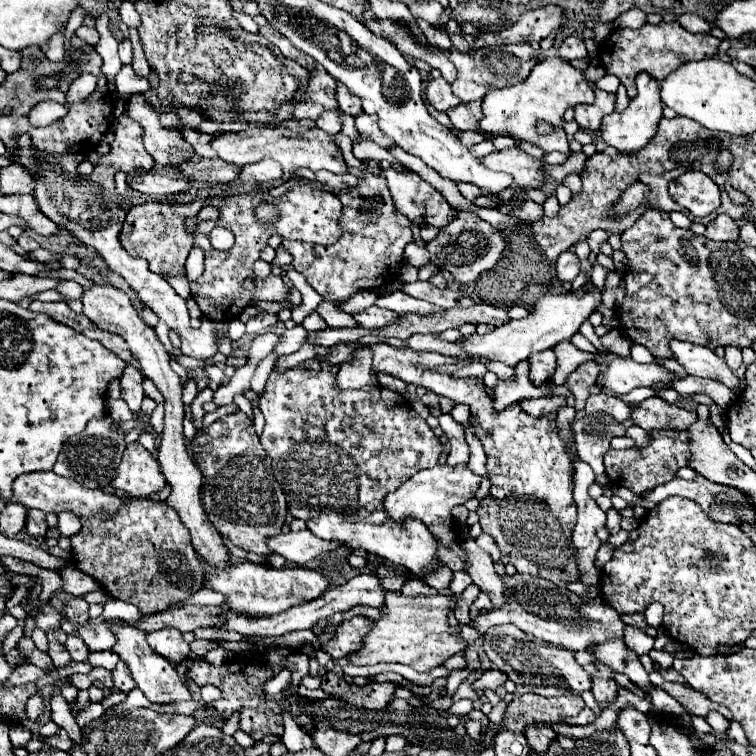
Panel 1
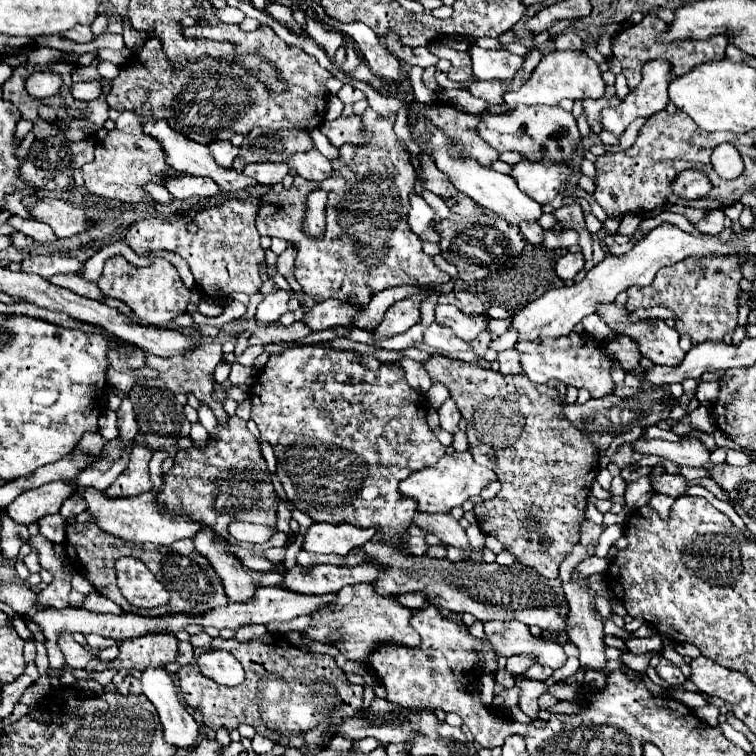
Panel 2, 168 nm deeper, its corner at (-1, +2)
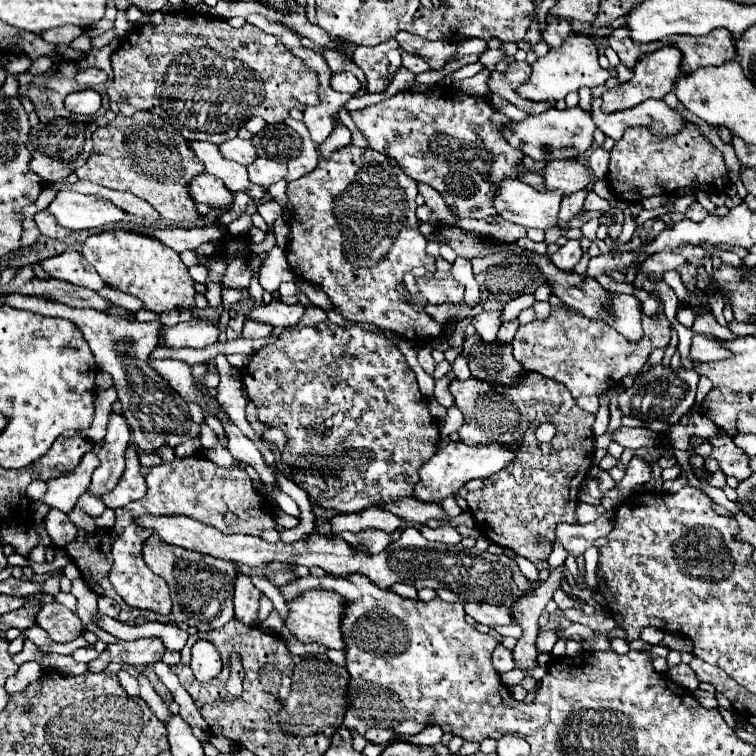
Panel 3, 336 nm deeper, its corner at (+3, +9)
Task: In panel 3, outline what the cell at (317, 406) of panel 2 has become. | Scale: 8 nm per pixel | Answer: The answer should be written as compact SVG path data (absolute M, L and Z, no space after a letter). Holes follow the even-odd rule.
M323 321L323 323L317 323L313 327L297 325L297 327L285 329L275 343L265 345L257 353L253 353L251 361L241 369L241 379L243 379L243 385L247 389L249 399L255 403L255 407L259 411L259 419L263 423L271 425L271 427L279 427L289 437L289 443L287 443L285 453L281 457L283 457L285 463L289 463L293 467L293 481L309 497L313 497L319 507L337 509L337 511L343 511L343 513L357 513L361 509L381 505L387 499L401 499L405 495L413 495L413 487L419 479L419 475L417 475L419 467L423 463L427 463L437 449L437 441L439 441L439 429L437 427L439 427L439 423L431 417L431 413L427 409L427 399L421 395L421 391L417 387L415 373L407 367L405 357L381 331L373 333L373 331L359 327L357 323L335 325L331 321Z

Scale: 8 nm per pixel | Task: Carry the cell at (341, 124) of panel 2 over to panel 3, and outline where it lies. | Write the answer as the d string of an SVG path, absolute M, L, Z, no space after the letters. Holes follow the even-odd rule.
M431 89L431 91L423 91L423 93L421 93L421 91L401 91L401 93L389 97L389 99L381 101L381 103L369 105L369 107L365 107L365 109L351 111L351 119L353 119L355 125L363 131L363 135L369 139L369 147L371 147L371 149L375 149L375 151L379 151L379 153L383 153L383 155L393 157L393 159L399 163L399 167L401 167L411 179L415 179L415 181L419 181L419 183L427 183L427 185L431 185L433 189L437 189L437 191L443 195L443 199L445 199L449 211L451 211L453 215L461 217L461 219L463 219L463 217L467 217L467 219L487 219L489 215L495 215L495 211L493 211L493 191L497 191L497 183L501 183L501 179L513 179L513 177L517 177L517 173L515 173L517 167L521 167L523 171L527 171L527 169L521 165L521 161L523 161L523 157L525 157L523 151L517 151L517 149L513 149L513 147L509 147L509 143L505 143L505 139L501 139L501 123L513 123L513 121L511 121L507 115L495 111L495 109L489 105L489 101L487 101L485 97L481 97L481 95L465 95L465 93L457 91L457 89L455 89L455 93L451 93L449 89L437 89L437 91Z

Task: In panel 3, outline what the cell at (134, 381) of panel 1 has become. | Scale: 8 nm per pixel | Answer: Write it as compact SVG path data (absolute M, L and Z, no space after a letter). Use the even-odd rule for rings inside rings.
M113 413L109 427L107 427L107 435L97 453L101 459L101 465L93 473L93 481L89 485L91 495L105 495L109 493L109 489L113 489L119 483L123 469L125 469L123 455L129 445L129 435L131 435L131 429L125 417Z

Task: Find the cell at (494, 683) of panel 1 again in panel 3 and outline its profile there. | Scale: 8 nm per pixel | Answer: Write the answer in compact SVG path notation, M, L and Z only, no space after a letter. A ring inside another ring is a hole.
M549 629L549 631L541 631L537 637L537 651L539 653L549 653L553 649L553 645L559 639L559 631L561 629Z

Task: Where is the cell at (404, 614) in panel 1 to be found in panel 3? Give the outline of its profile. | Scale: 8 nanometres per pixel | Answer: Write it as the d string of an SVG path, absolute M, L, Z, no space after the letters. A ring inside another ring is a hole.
M305 591L297 599L287 601L289 615L285 619L291 635L301 643L319 643L329 649L345 649L341 637L341 615L345 609L345 601L341 595L333 591Z

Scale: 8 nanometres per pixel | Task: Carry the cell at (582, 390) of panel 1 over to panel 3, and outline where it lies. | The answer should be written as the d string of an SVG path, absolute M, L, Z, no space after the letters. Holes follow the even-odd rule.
M657 291L651 295L659 301L655 317L641 315L643 337L633 343L621 333L597 323L597 319L585 319L581 313L563 307L551 307L551 315L545 321L525 323L517 329L511 345L513 355L523 363L527 371L537 371L547 379L563 383L573 397L581 395L601 395L613 385L621 383L623 377L637 377L649 359L653 349L665 349L671 341L671 323L663 313L663 305Z

